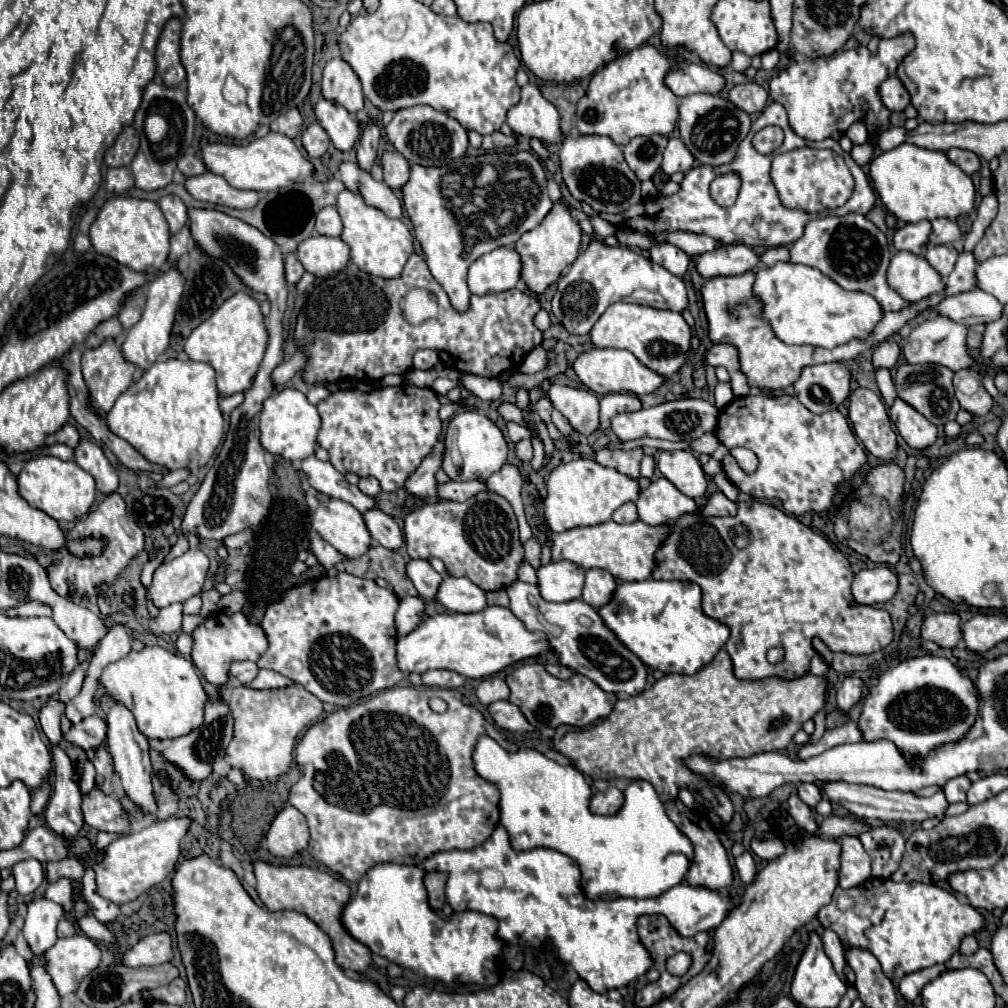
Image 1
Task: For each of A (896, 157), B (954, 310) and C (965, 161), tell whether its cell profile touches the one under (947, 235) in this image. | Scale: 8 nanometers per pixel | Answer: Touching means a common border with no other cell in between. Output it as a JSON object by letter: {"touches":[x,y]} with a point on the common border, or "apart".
{"A":{"touches":[943,217]},"B":"apart","C":"apart"}

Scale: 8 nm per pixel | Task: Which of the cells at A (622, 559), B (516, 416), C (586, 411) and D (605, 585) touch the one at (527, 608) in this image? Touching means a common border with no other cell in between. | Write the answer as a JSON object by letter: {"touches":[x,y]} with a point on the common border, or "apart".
{"A":"apart","B":"apart","C":"apart","D":{"touches":[587,603]}}

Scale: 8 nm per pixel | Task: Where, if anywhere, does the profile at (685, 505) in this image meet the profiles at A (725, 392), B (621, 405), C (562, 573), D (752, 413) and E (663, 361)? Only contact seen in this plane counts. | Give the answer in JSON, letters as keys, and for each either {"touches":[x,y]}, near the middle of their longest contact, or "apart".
{"A":"apart","B":"apart","C":"apart","D":"apart","E":"apart"}

